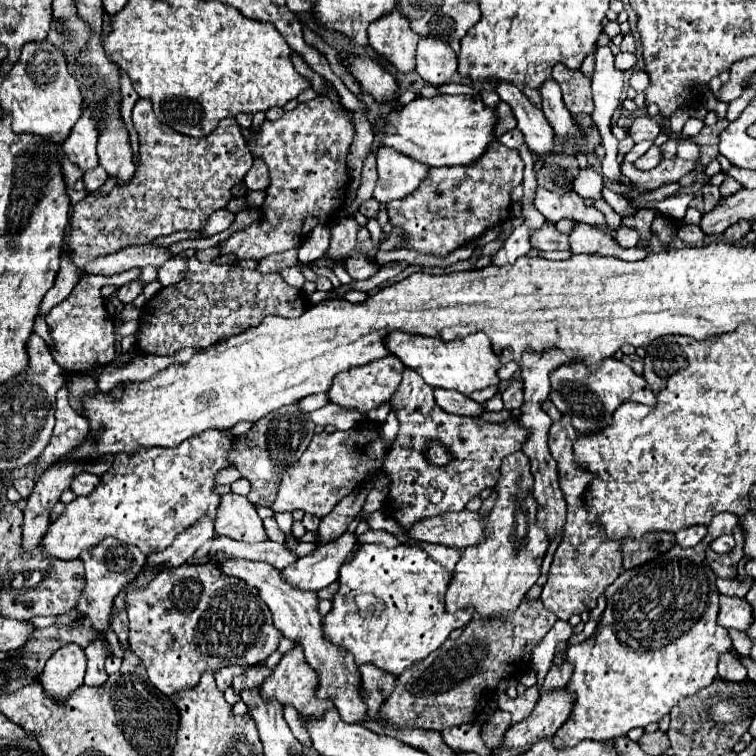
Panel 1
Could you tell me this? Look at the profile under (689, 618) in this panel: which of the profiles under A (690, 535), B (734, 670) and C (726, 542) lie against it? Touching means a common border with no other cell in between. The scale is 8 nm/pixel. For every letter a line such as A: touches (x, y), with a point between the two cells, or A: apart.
A: touches (694, 545)
B: touches (717, 663)
C: touches (718, 537)

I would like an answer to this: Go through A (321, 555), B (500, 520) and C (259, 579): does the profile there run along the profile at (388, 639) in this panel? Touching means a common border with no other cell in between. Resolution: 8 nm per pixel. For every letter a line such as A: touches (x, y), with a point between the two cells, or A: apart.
A: touches (339, 570)
B: touches (457, 608)
C: touches (337, 645)

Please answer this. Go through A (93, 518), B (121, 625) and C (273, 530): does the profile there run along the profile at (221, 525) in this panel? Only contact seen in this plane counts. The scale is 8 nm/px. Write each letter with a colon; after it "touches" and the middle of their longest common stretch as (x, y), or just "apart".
A: touches (217, 507)
B: apart
C: touches (264, 529)

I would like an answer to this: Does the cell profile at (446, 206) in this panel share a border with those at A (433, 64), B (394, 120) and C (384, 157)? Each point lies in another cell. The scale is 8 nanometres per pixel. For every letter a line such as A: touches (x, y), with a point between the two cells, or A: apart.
A: apart
B: touches (464, 165)
C: touches (413, 190)

